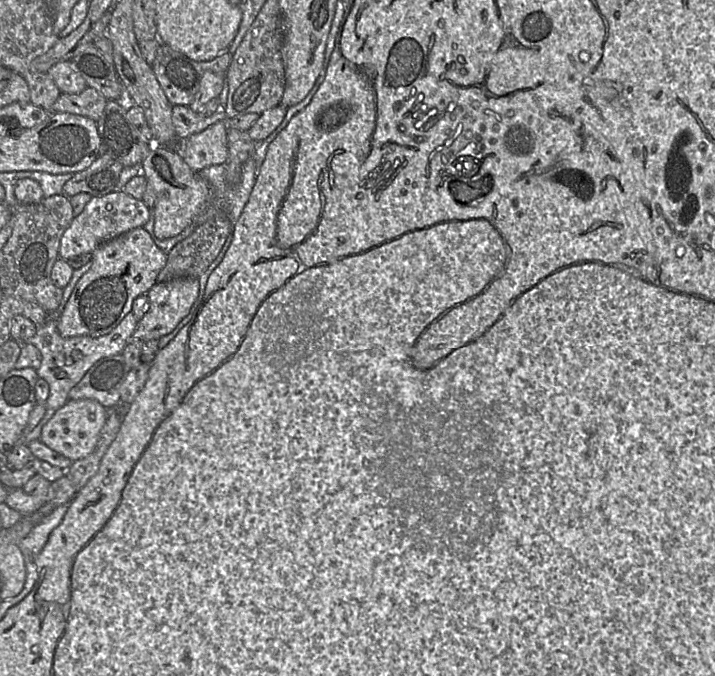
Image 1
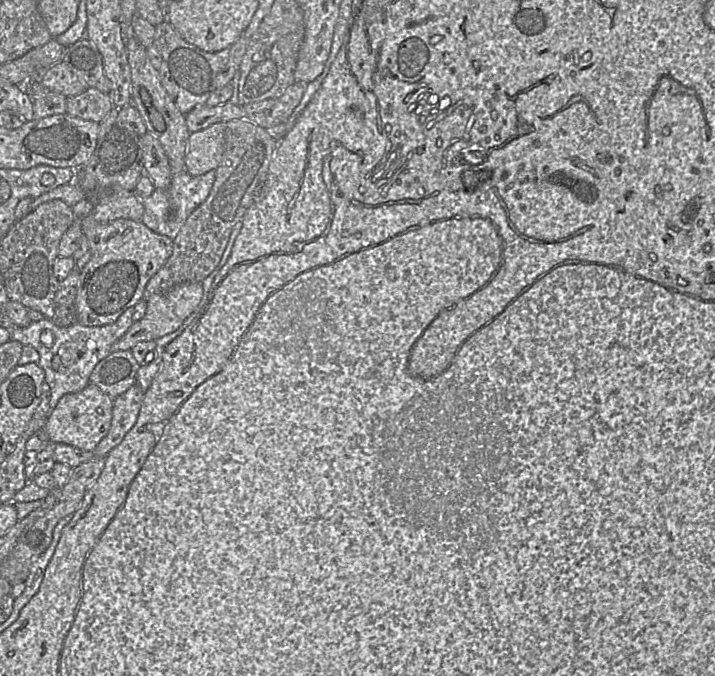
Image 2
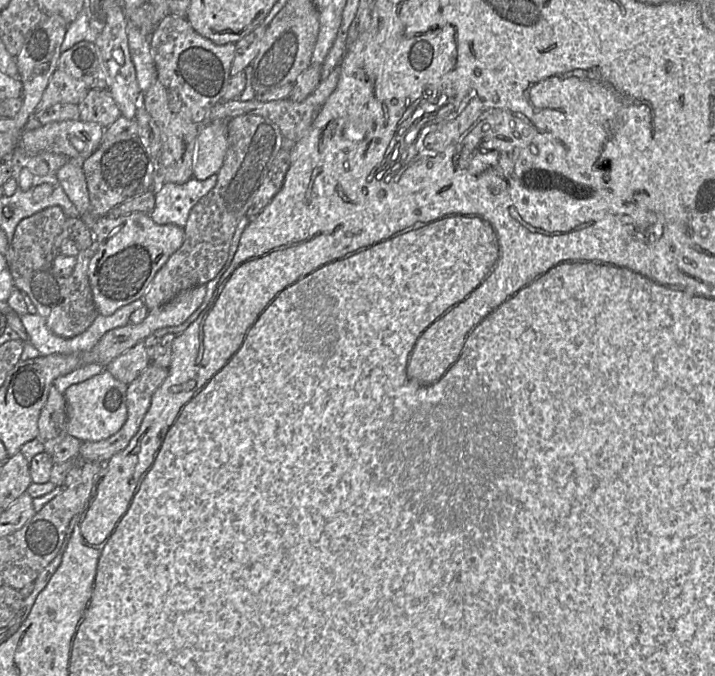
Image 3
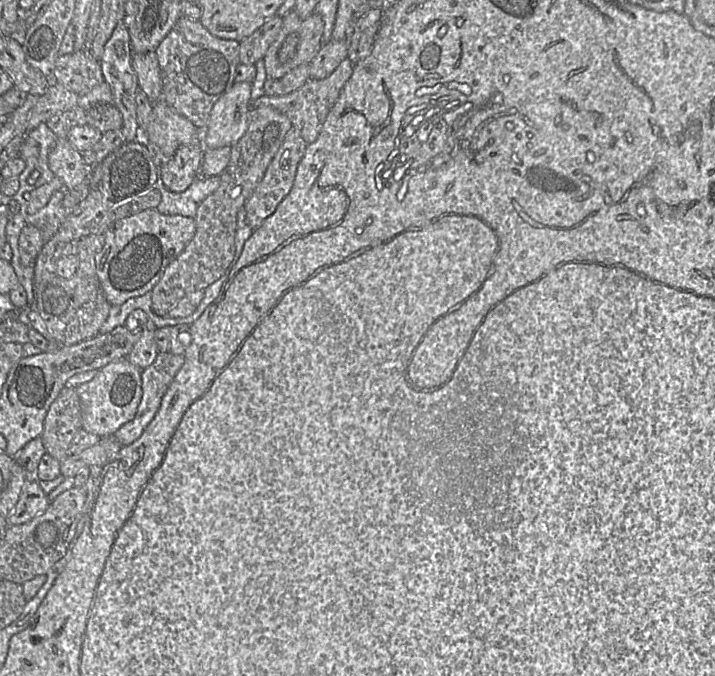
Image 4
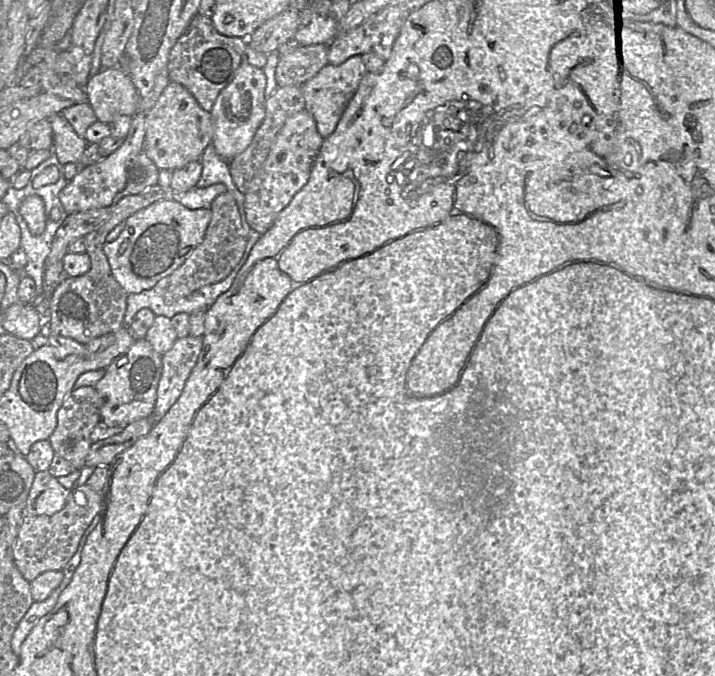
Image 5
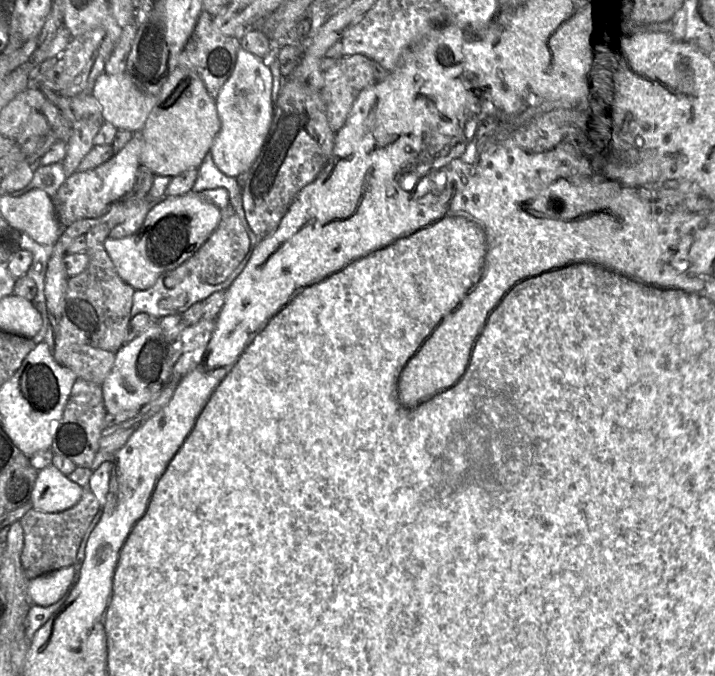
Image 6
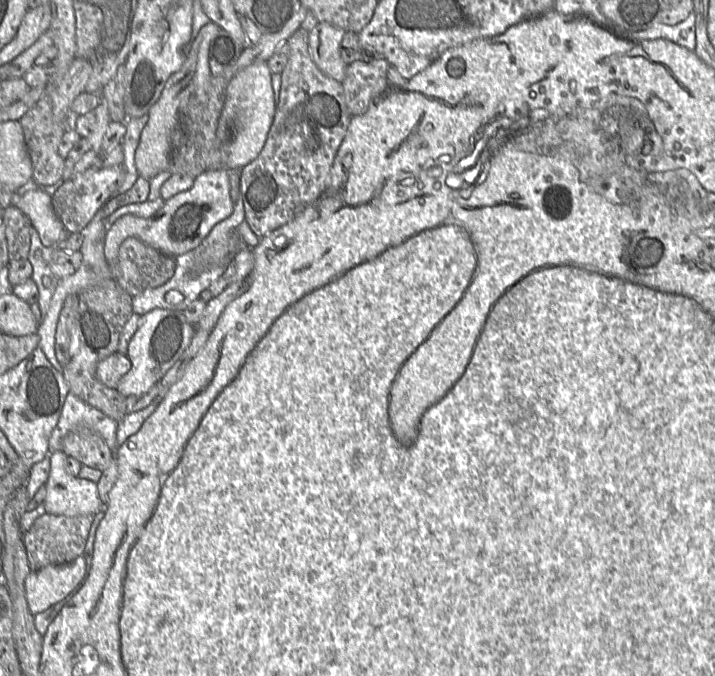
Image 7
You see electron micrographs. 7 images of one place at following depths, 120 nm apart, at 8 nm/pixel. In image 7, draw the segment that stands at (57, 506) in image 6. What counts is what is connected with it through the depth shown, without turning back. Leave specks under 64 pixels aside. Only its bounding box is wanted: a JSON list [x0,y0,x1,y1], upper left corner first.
[43,451,103,516]

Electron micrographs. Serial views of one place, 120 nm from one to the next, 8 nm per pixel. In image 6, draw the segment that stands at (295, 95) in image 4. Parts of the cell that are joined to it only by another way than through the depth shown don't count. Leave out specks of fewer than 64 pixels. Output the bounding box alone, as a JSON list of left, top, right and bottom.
[320,54,375,132]

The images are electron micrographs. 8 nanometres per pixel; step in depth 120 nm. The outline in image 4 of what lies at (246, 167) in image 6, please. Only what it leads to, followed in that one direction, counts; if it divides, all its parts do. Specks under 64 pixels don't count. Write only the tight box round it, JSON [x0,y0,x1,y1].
[203,82,251,148]

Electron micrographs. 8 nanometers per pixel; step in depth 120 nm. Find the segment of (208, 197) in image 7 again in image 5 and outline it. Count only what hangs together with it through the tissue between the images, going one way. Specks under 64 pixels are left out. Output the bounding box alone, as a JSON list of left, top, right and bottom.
[103,199,211,294]

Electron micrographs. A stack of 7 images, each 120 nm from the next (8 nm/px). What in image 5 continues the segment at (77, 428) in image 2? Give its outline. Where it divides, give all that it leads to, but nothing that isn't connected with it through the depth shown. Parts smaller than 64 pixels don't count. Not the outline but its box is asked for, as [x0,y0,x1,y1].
[94,339,162,427]

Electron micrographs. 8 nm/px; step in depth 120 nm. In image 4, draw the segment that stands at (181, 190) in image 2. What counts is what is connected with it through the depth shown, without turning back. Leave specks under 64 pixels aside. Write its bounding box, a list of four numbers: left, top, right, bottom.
[155,175,220,218]

